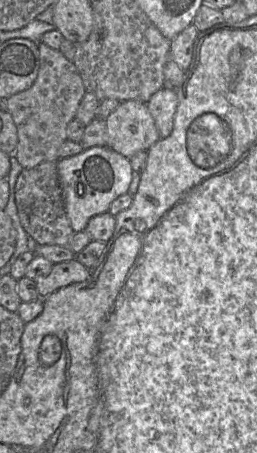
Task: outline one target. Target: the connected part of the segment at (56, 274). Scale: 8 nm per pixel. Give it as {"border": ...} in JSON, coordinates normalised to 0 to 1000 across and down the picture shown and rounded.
{"border":[[[296,570],[206,583],[198,596],[132,614],[156,658],[175,658],[218,640],[296,623],[319,623],[346,609],[346,594]]]}

